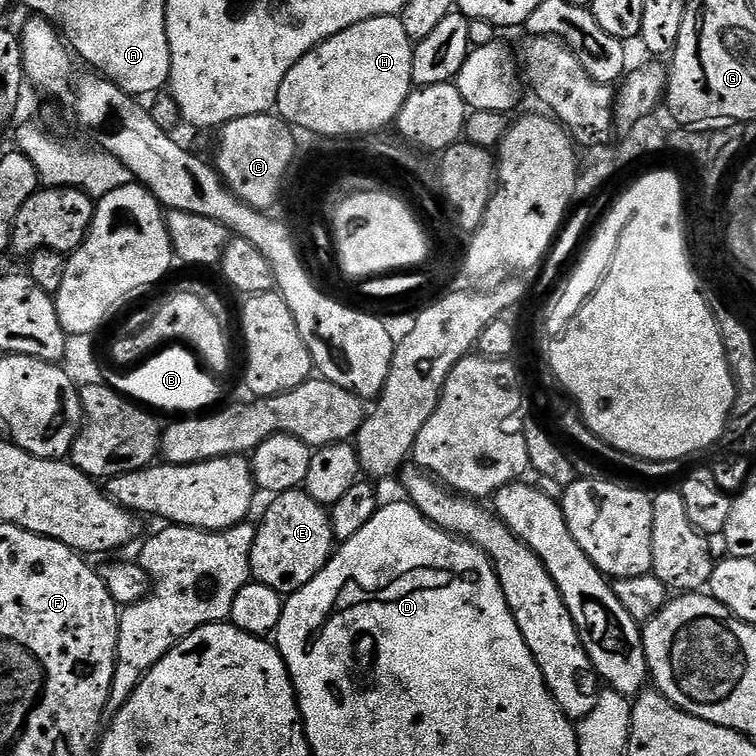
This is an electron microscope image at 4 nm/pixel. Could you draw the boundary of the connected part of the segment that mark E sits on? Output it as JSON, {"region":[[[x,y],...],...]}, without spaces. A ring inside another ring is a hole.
{"region":[[[303,490],[295,492],[282,492],[275,497],[276,500],[264,512],[264,521],[259,521],[254,546],[250,554],[252,567],[251,579],[257,584],[270,586],[275,592],[291,594],[306,586],[310,578],[314,578],[326,566],[326,562],[334,551],[334,537],[330,523],[330,512],[327,507],[314,498],[310,498]]]}

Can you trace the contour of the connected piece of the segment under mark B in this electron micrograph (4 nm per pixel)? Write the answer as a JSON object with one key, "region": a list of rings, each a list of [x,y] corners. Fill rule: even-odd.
{"region":[[[184,346],[165,347],[163,350],[149,355],[143,363],[136,367],[128,370],[133,370],[133,372],[118,377],[114,381],[114,387],[125,397],[131,398],[141,405],[151,406],[153,409],[169,408],[170,411],[176,412],[172,414],[196,414],[212,406],[207,406],[207,404],[214,403],[216,395],[220,392],[219,386],[211,380],[213,377],[205,371],[201,361]],[[148,404],[153,404],[153,406]]]}

